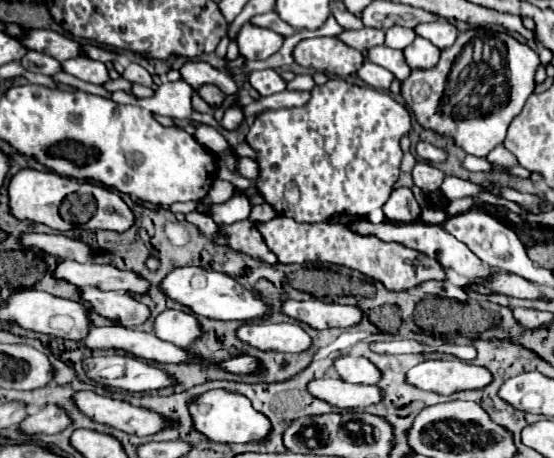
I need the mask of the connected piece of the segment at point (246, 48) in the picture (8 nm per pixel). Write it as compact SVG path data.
M245 23L237 35L239 55L243 59L267 59L283 45L283 37L271 29L261 29Z

